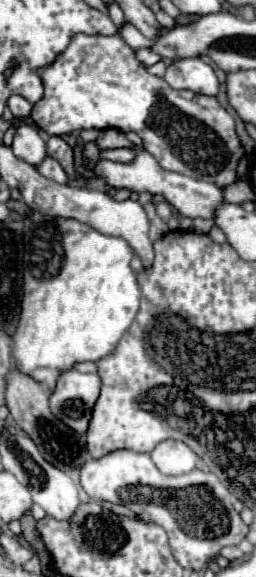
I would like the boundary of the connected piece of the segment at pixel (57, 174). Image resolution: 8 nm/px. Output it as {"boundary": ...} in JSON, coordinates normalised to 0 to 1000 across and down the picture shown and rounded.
{"boundary":[[[176,272],[176,279],[160,279],[160,286],[137,286],[137,293],[176,303],[184,310],[207,310],[223,317],[262,317],[262,300],[246,296],[246,289],[207,276],[207,272]]]}

